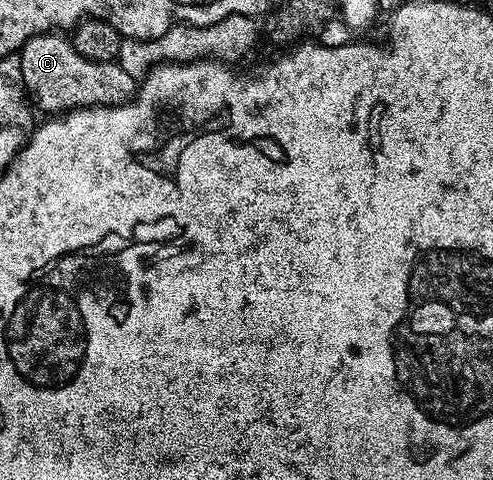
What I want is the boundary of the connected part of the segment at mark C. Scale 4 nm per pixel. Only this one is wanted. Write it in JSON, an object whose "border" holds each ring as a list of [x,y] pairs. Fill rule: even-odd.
{"border":[[[55,31],[28,39],[19,50],[17,60],[23,76],[22,88],[29,94],[34,108],[44,109],[47,115],[62,115],[80,107],[126,105],[137,92],[136,78],[129,76],[115,61],[85,59],[77,55],[66,36]]]}

